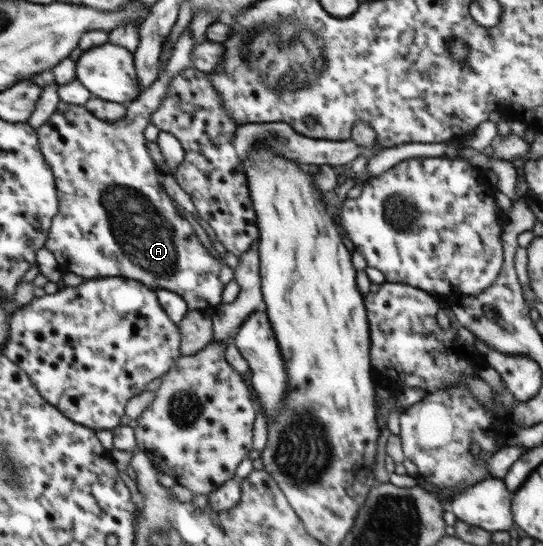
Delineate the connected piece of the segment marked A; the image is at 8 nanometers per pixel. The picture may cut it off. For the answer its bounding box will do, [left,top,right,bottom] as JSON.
[41,26,233,310]

